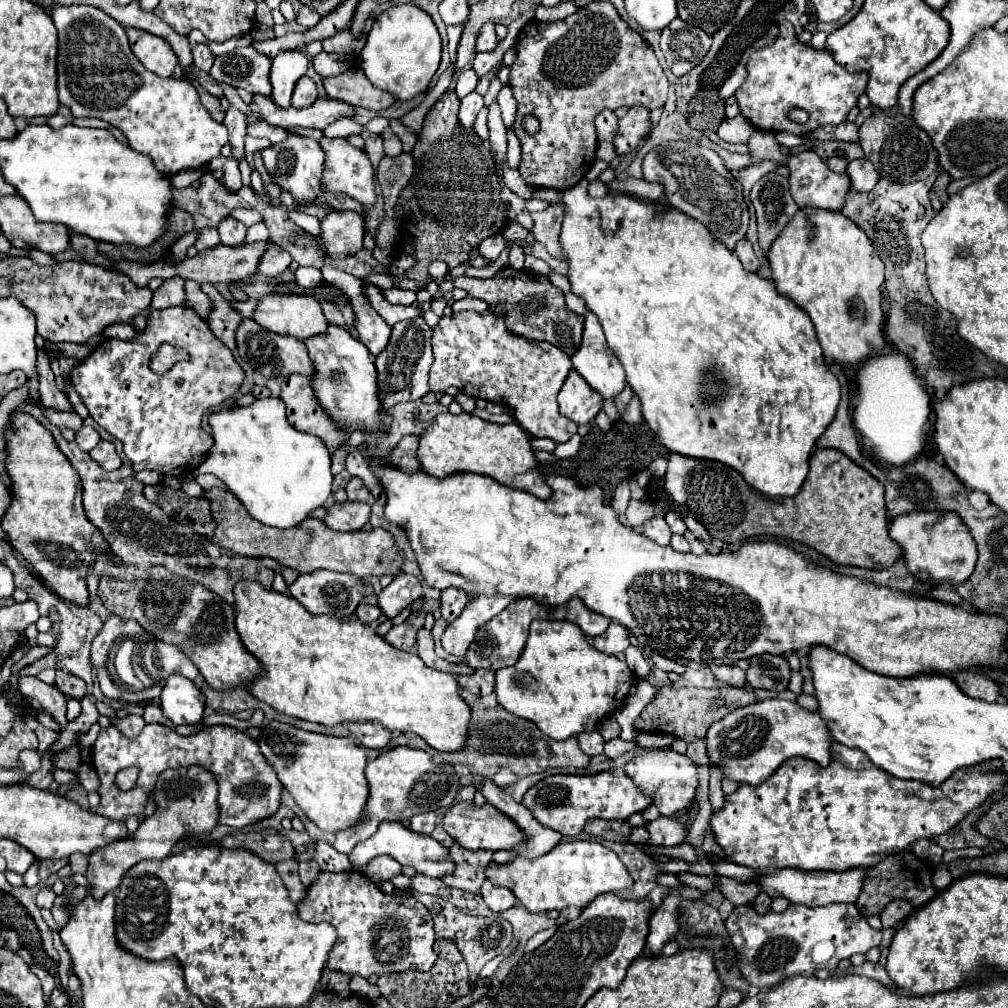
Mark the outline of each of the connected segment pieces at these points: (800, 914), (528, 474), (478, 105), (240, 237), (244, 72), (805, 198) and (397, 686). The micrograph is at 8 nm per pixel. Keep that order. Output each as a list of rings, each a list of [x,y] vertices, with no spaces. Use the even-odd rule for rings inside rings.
[[[833,903],[833,905],[823,905],[823,907],[805,907],[805,905],[789,905],[783,913],[767,911],[767,913],[757,913],[751,909],[751,905],[739,905],[731,911],[731,915],[725,921],[727,931],[731,935],[731,941],[737,951],[739,959],[739,969],[743,977],[755,985],[755,987],[773,987],[779,981],[791,977],[791,975],[813,975],[817,969],[828,969],[834,971],[839,965],[839,961],[849,959],[855,953],[867,953],[871,947],[877,947],[881,943],[881,931],[875,931],[869,927],[867,919],[857,911],[853,903]]]
[[[441,413],[419,435],[417,459],[421,463],[421,471],[439,479],[453,473],[477,473],[541,499],[551,497],[549,485],[537,471],[537,459],[533,455],[529,435],[517,423],[497,425],[471,413]]]
[[[469,93],[467,97],[461,99],[461,109],[459,109],[459,119],[463,123],[463,127],[467,127],[469,131],[473,131],[473,119],[477,117],[477,113],[483,109],[483,97],[479,93]]]
[[[225,217],[225,219],[219,223],[217,231],[219,231],[219,237],[221,237],[221,243],[223,243],[223,245],[237,247],[237,245],[243,245],[247,227],[245,227],[241,221],[233,219],[233,217]]]
[[[241,47],[225,55],[217,55],[209,75],[235,89],[245,89],[251,95],[269,95],[271,59],[257,53],[253,47]]]
[[[803,151],[787,157],[787,167],[791,171],[789,175],[789,189],[799,207],[823,207],[823,209],[841,209],[845,203],[845,195],[849,191],[849,175],[847,173],[835,173],[831,171],[825,161],[815,151]]]
[[[239,581],[235,587],[235,625],[245,649],[261,661],[265,671],[265,675],[253,679],[247,691],[273,709],[327,727],[349,721],[381,721],[391,731],[415,733],[433,749],[447,753],[459,751],[465,745],[469,705],[457,693],[457,679],[449,673],[429,669],[415,651],[405,653],[391,647],[355,615],[343,619],[311,615],[289,595],[261,589],[257,581]]]

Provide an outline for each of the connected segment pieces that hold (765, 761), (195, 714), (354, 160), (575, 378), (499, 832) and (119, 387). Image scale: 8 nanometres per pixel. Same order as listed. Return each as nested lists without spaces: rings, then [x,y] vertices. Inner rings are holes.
[[[765,699],[753,705],[741,707],[729,713],[725,719],[713,723],[705,737],[707,755],[723,771],[725,777],[731,777],[739,783],[761,783],[789,757],[807,757],[817,765],[829,765],[831,761],[831,743],[829,727],[821,715],[809,713],[797,703],[785,699]]]
[[[171,675],[161,691],[161,709],[175,725],[195,725],[203,719],[205,697],[183,675]]]
[[[323,137],[321,147],[325,151],[325,191],[343,191],[359,203],[373,207],[373,167],[363,149],[353,147],[345,139],[327,139]]]
[[[571,371],[559,391],[557,403],[561,415],[569,417],[577,425],[585,425],[601,411],[603,397],[593,391],[577,371]]]
[[[467,801],[455,803],[453,807],[447,809],[447,813],[443,817],[443,827],[453,837],[455,843],[459,843],[461,847],[471,849],[471,851],[477,851],[477,849],[489,849],[489,851],[511,849],[511,847],[525,841],[525,835],[521,833],[521,829],[507,815],[503,815],[499,809],[495,809],[489,803],[485,803],[481,807],[467,803]]]
[[[185,305],[169,307],[163,311],[151,311],[147,327],[139,331],[131,341],[105,339],[101,345],[93,349],[93,355],[89,355],[89,359],[83,359],[71,373],[73,387],[79,393],[81,401],[87,405],[91,417],[123,443],[123,451],[131,459],[133,471],[137,473],[143,469],[151,469],[161,475],[173,477],[193,473],[197,465],[205,459],[207,451],[213,445],[213,437],[209,433],[203,433],[201,429],[203,413],[215,405],[221,405],[225,399],[235,397],[243,377],[245,373],[233,359],[233,353],[211,333],[209,325],[201,317],[197,317],[197,313],[191,307]],[[163,343],[187,349],[189,361],[173,365],[171,371],[159,377],[149,369],[149,359]],[[177,379],[183,379],[183,383],[179,385]]]

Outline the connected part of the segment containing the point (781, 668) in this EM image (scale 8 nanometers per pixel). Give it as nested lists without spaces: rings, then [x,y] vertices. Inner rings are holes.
[[[765,653],[763,657],[751,659],[751,667],[747,669],[747,685],[753,689],[773,689],[773,691],[785,691],[791,679],[791,667],[783,655],[769,655]]]

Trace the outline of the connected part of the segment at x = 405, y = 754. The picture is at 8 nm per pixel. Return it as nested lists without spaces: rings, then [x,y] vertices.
[[[393,747],[381,753],[377,759],[367,763],[365,773],[369,781],[369,801],[365,807],[365,819],[353,829],[337,833],[333,847],[339,853],[351,853],[353,847],[359,841],[369,839],[383,821],[407,821],[413,815],[449,807],[461,787],[461,779],[455,773],[455,765],[437,763],[427,751],[411,747]]]

